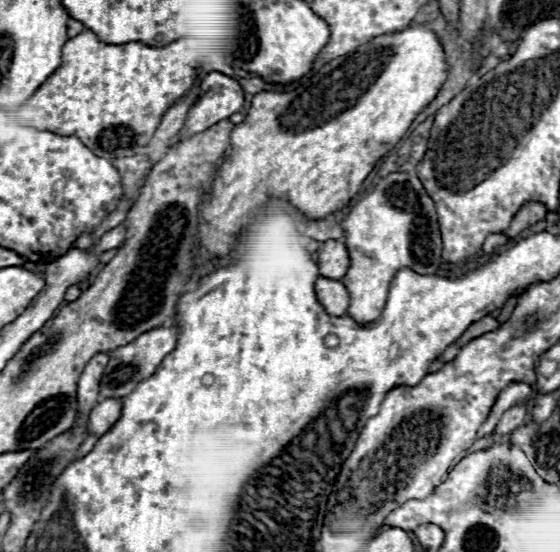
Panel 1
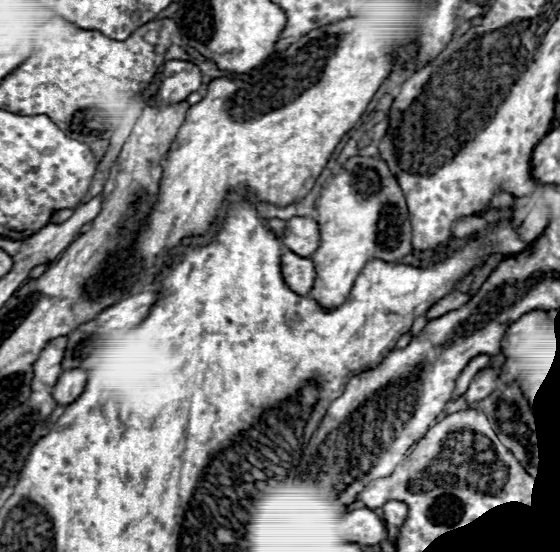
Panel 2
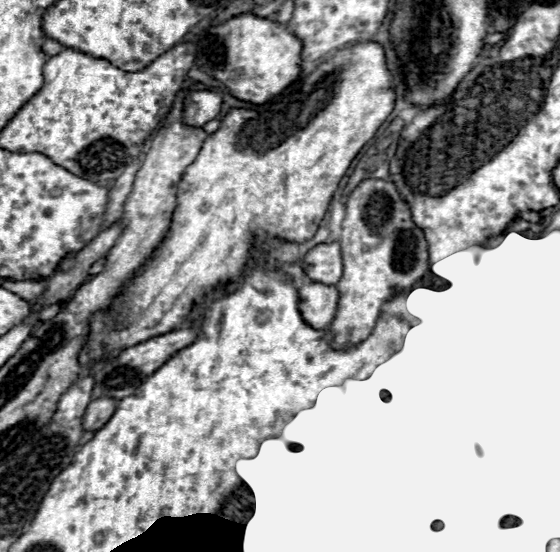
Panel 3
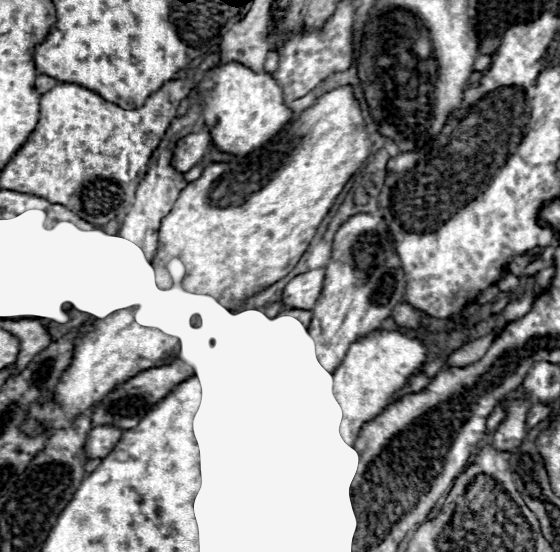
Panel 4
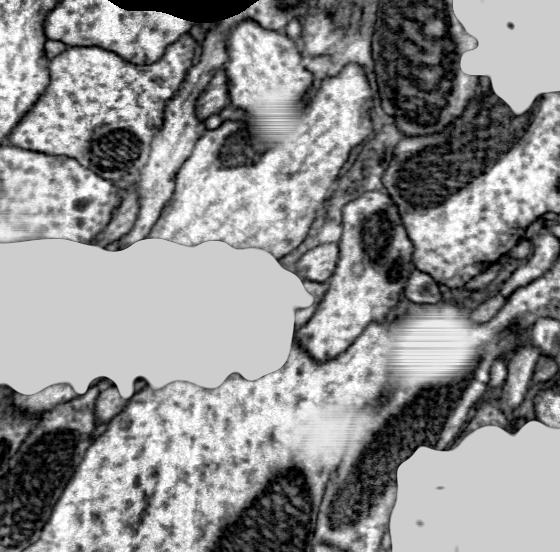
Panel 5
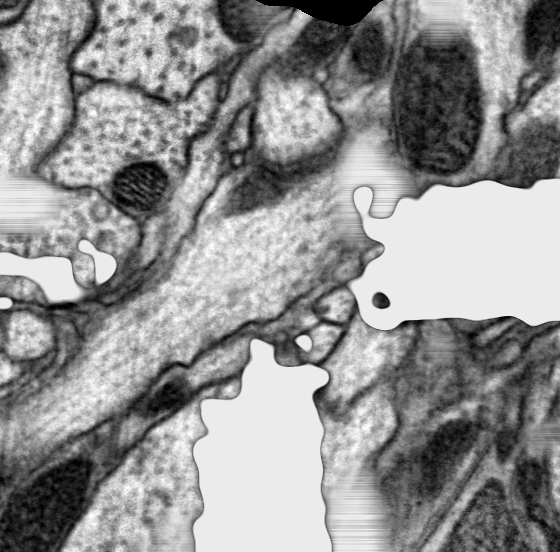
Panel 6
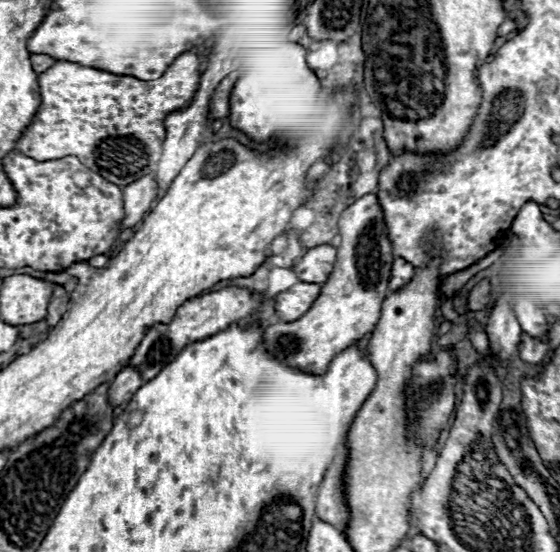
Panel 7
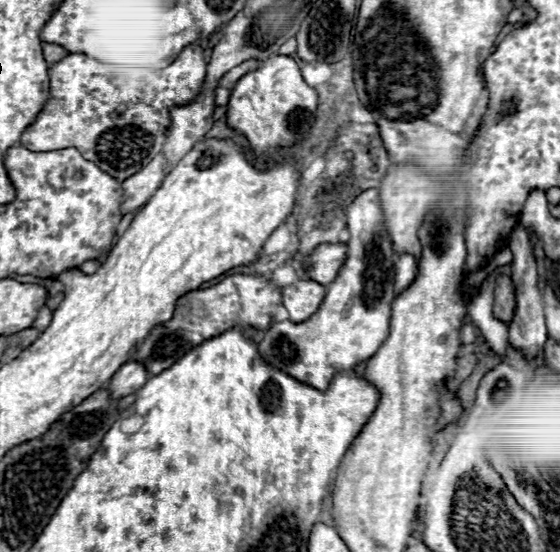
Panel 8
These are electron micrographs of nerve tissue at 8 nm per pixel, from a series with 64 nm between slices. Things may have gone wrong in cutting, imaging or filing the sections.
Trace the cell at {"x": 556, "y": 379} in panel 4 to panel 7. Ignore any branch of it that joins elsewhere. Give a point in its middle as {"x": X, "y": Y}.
{"x": 531, "y": 317}

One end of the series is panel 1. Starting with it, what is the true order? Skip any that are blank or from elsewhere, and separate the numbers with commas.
1, 2, 3, 4, 5, 6, 7, 8

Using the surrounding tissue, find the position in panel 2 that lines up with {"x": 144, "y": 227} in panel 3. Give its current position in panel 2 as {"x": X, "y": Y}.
{"x": 130, "y": 192}

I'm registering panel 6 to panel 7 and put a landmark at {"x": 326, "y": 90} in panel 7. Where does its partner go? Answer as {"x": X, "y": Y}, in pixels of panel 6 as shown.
{"x": 351, "y": 138}

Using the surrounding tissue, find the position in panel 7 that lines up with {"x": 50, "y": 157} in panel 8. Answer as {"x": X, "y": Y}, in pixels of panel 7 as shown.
{"x": 52, "y": 165}

